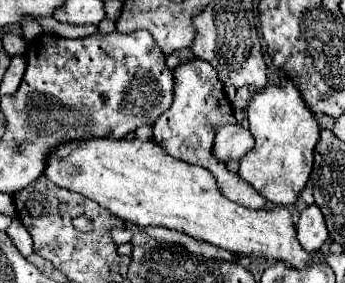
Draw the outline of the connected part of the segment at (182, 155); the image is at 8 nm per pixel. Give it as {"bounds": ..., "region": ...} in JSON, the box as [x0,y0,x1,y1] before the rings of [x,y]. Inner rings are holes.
{"bounds":[153,57,267,209],"region":[[[195,57],[187,63],[181,63],[179,67],[175,67],[173,75],[175,75],[175,83],[177,83],[177,87],[173,91],[173,107],[169,111],[165,111],[165,115],[161,115],[161,119],[157,119],[157,123],[153,125],[153,139],[169,155],[209,169],[215,175],[217,185],[221,187],[221,193],[225,197],[229,197],[245,207],[261,209],[267,203],[267,199],[261,197],[257,191],[253,191],[253,187],[249,187],[249,183],[239,179],[235,173],[227,171],[227,167],[223,163],[217,163],[217,159],[213,159],[213,153],[211,153],[213,137],[215,137],[217,129],[223,125],[235,123],[231,103],[225,99],[223,83],[217,79],[215,67],[211,63]]]}

